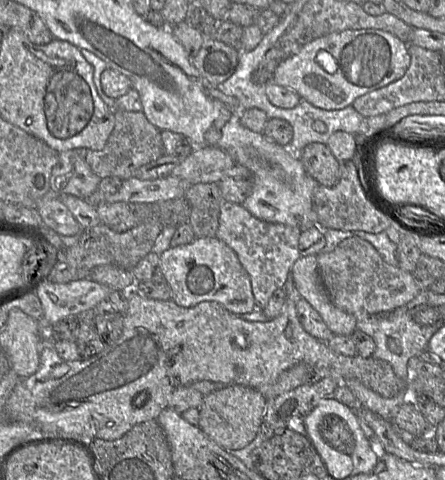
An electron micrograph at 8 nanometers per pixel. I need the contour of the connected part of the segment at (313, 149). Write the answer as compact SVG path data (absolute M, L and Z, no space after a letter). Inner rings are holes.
M310 143L300 153L300 161L318 185L334 187L341 177L341 164L323 143Z

